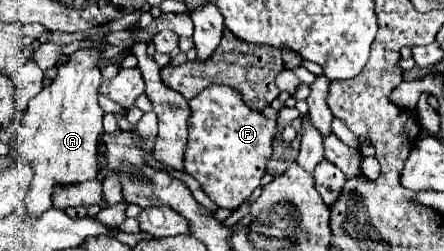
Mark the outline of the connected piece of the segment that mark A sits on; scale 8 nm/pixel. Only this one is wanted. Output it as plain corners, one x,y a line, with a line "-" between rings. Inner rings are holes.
101,47
83,49
71,55
67,65
59,67
57,77
49,87
29,101
29,109
17,131
19,157
33,167
33,181
25,197
27,215
37,219
53,207
53,193
61,185
93,181
97,175
97,143
103,131
103,109
97,103
101,71
97,63

